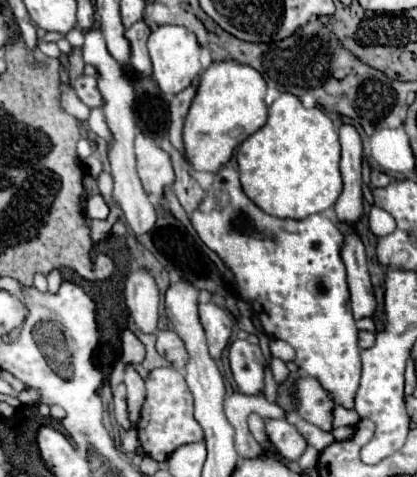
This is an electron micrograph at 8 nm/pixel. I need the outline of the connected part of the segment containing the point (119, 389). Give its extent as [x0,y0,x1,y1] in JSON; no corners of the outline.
[113,383,133,431]

